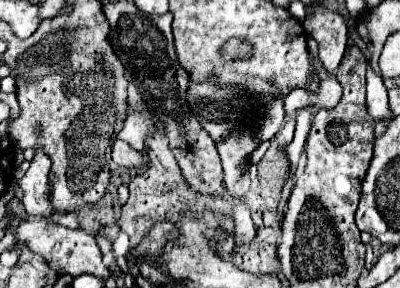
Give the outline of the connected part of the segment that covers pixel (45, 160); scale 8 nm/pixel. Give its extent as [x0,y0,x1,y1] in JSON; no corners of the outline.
[18,148,52,216]

